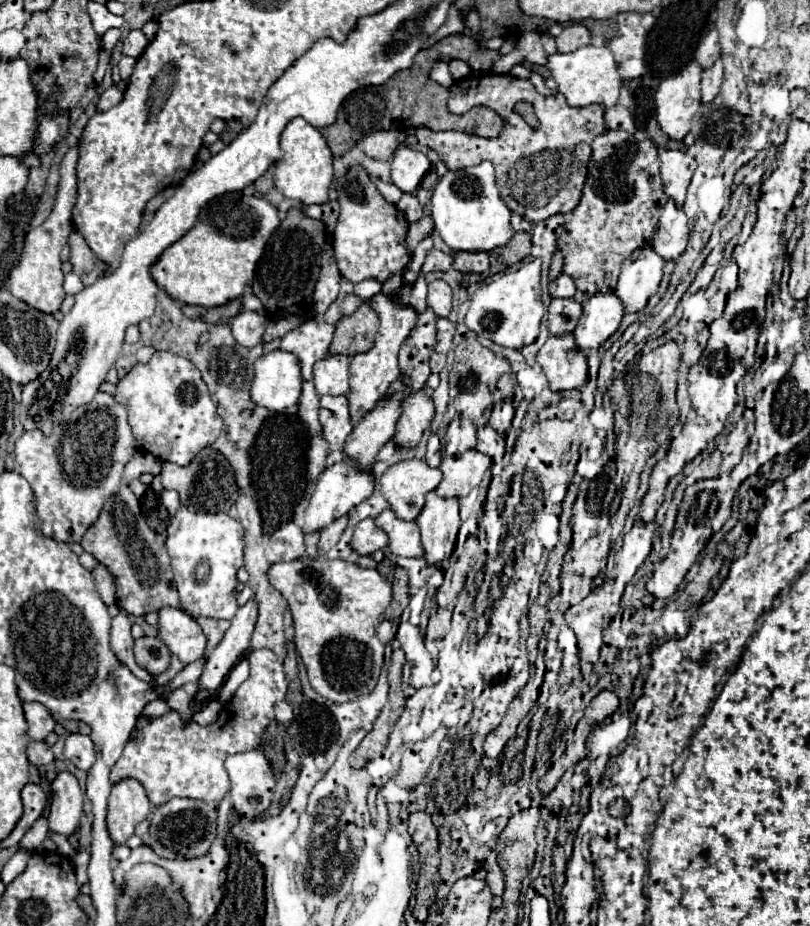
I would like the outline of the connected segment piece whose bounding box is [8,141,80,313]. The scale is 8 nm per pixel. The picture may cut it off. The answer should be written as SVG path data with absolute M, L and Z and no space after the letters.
M80 141L74 147L70 147L66 157L62 159L56 203L54 203L50 217L40 227L34 227L26 233L26 241L24 241L20 259L8 279L8 291L14 297L18 297L20 301L24 301L30 307L36 307L38 311L44 311L44 313L56 313L66 297L66 293L62 289L64 273L60 269L60 265L62 265L60 251L62 251L62 245L66 243L68 235L72 233L70 211L72 211L72 205L75 204L77 196L76 163L78 163L78 159L80 159Z

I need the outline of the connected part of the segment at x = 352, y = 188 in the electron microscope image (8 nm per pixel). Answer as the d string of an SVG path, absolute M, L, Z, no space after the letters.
M354 165L346 171L346 175L336 185L336 193L340 217L334 231L334 257L342 277L352 283L360 283L368 277L384 283L392 273L398 273L410 263L404 247L408 233L406 215L380 195L362 165Z

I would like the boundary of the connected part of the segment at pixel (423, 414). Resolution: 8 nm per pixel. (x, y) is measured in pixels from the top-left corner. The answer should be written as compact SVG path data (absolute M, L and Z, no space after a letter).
M418 391L410 395L402 407L404 411L402 417L398 419L394 441L402 447L414 447L418 445L424 429L430 425L434 417L434 405L432 399L424 395L424 391Z

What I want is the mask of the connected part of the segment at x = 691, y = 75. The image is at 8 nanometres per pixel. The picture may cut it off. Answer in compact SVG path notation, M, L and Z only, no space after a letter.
M692 61L680 73L666 77L656 89L658 125L672 139L684 139L690 133L692 117L702 107L700 75L700 63Z

